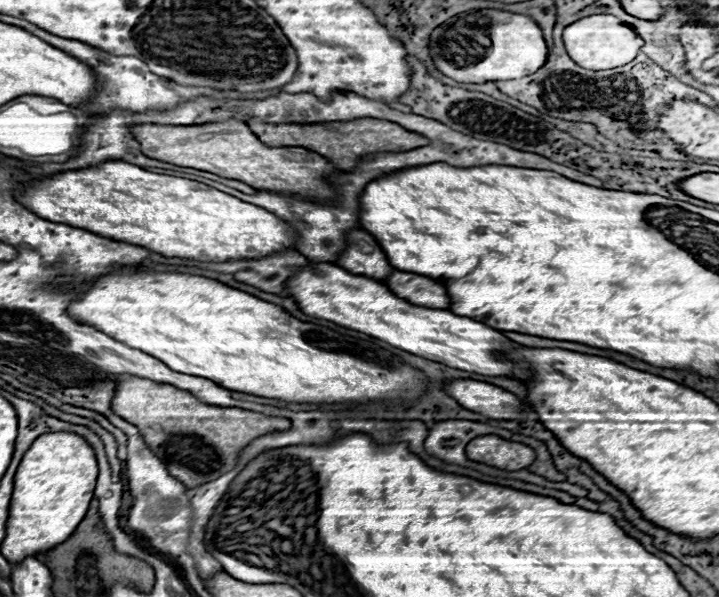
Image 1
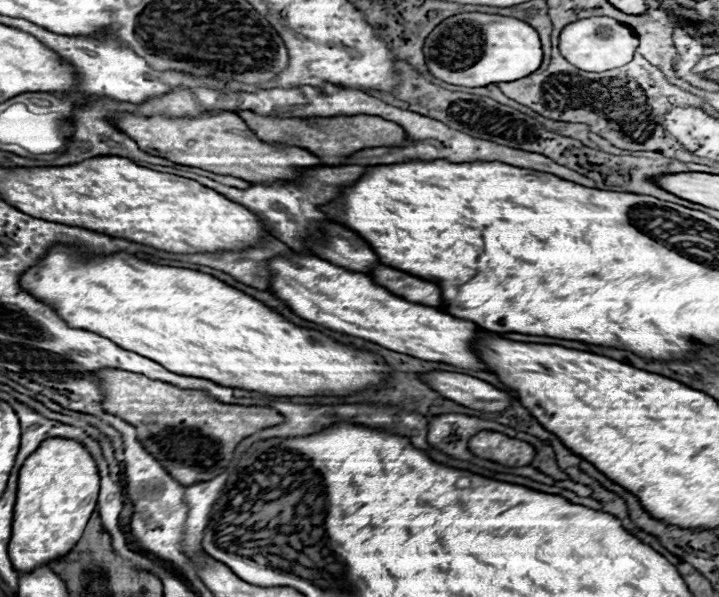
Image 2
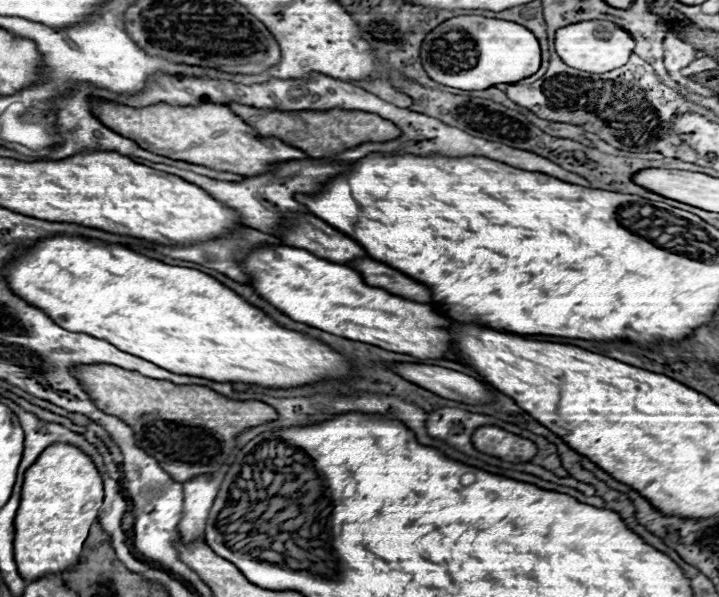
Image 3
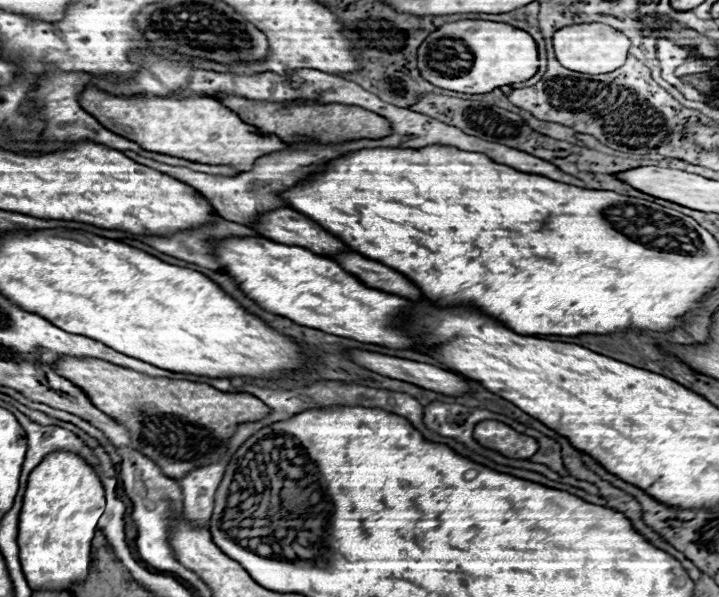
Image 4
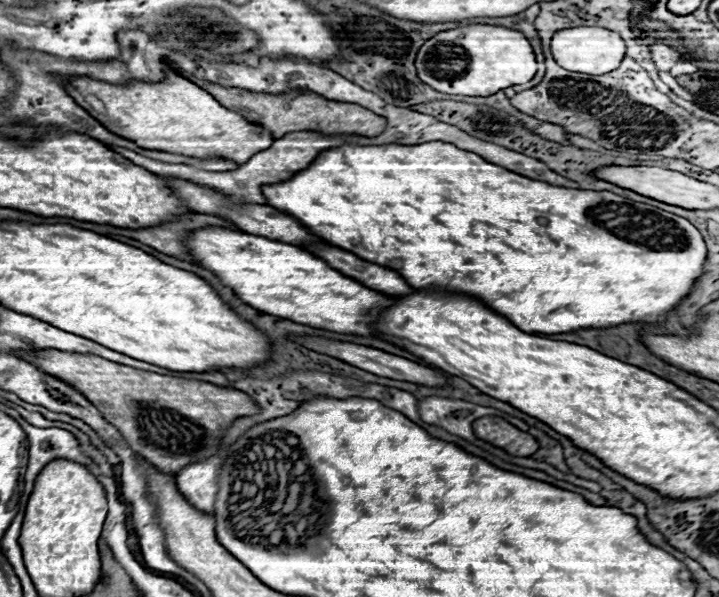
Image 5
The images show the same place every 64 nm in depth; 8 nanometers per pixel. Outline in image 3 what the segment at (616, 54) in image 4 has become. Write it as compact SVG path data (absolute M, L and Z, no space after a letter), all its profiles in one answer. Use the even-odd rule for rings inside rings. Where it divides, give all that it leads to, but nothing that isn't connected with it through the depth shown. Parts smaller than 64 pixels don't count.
M586 20L586 22L564 26L562 30L556 32L554 44L556 44L558 56L568 66L572 66L576 70L590 72L590 74L604 74L604 72L610 72L618 66L624 66L636 46L632 36L624 28L620 28L608 20Z

